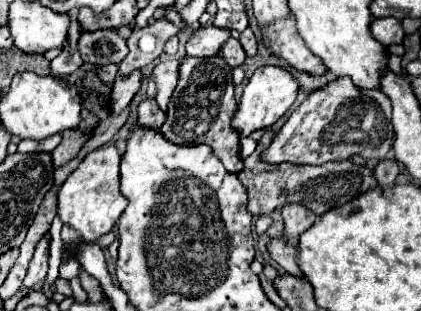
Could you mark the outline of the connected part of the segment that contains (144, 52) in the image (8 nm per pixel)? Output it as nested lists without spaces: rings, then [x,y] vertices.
[[[164,19],[156,20],[144,28],[134,29],[128,38],[130,54],[120,62],[120,74],[128,76],[132,74],[132,70],[152,63],[162,54],[164,42],[168,42],[168,38],[177,35],[178,32],[174,24]]]

